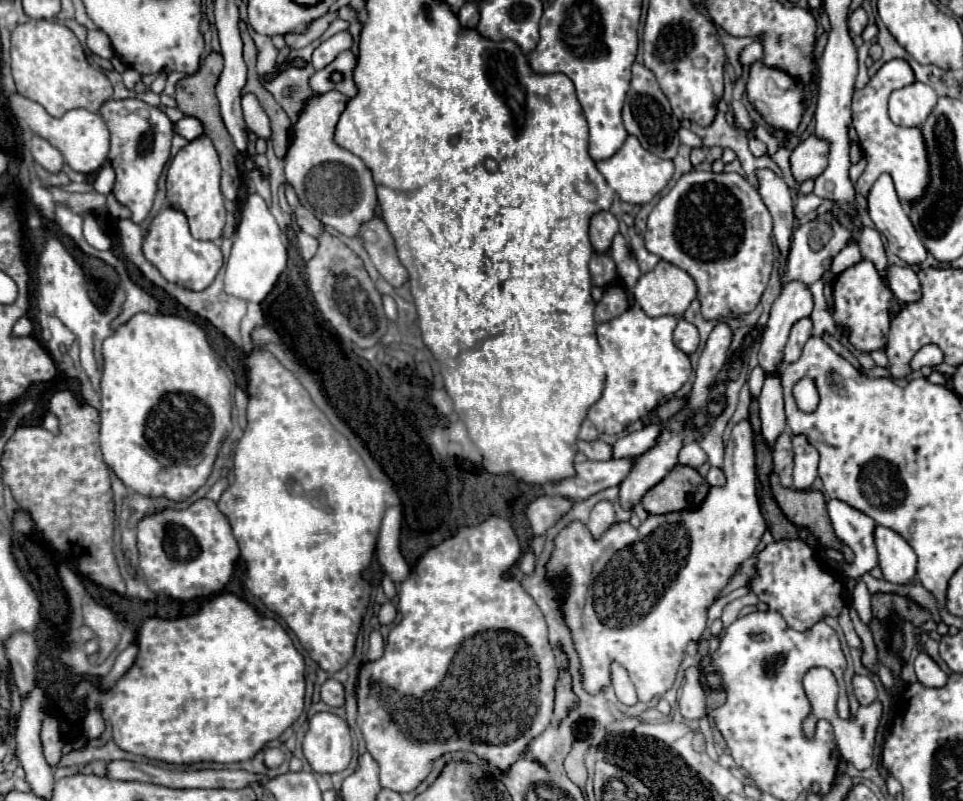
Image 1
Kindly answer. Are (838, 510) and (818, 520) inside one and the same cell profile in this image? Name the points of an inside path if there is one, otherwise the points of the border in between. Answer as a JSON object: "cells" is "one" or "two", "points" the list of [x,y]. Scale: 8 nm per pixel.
{"cells":"two","points":[[827,499],[826,506],[834,534],[837,536],[837,539],[840,539],[846,546],[849,546],[850,550],[853,550],[854,559],[849,562]]}

